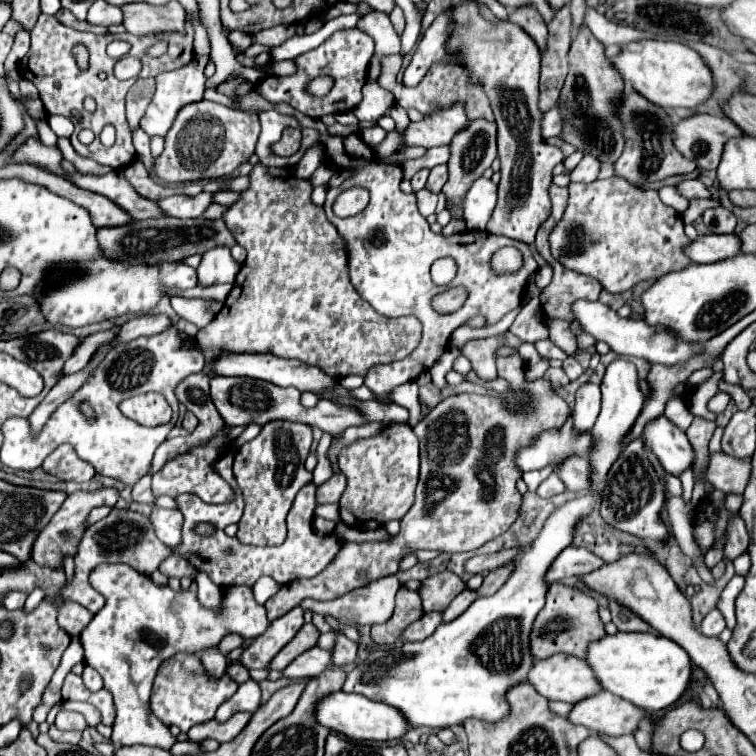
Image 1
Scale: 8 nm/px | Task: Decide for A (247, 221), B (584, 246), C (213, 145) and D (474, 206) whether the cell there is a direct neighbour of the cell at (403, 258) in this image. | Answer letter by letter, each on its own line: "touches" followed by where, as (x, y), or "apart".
A: touches (368, 302)
B: apart
C: touches (260, 131)
D: touches (476, 230)

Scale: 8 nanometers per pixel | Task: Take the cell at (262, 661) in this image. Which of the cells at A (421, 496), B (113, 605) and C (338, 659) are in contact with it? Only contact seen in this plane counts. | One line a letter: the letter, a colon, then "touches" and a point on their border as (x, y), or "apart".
A: touches (285, 613)
B: touches (264, 631)
C: apart

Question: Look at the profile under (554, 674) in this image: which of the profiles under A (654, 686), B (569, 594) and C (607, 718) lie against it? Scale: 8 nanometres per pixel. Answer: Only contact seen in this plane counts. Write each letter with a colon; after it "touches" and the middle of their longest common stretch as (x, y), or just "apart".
A: touches (592, 673)
B: touches (559, 653)
C: touches (586, 697)

